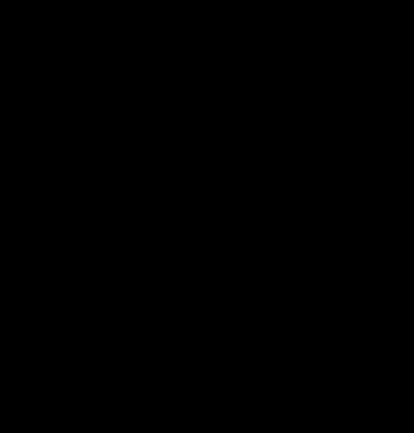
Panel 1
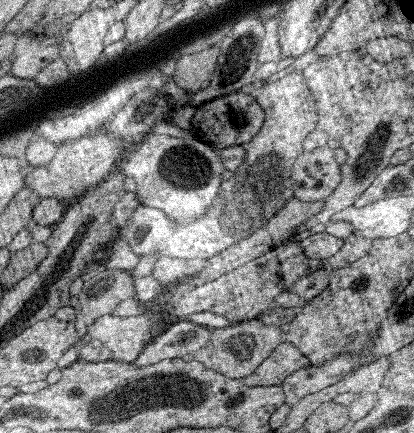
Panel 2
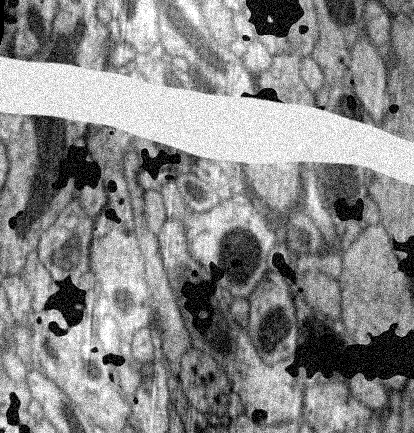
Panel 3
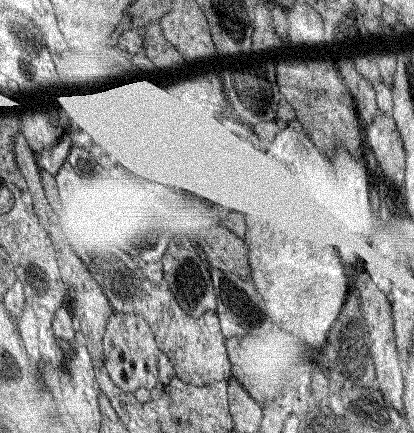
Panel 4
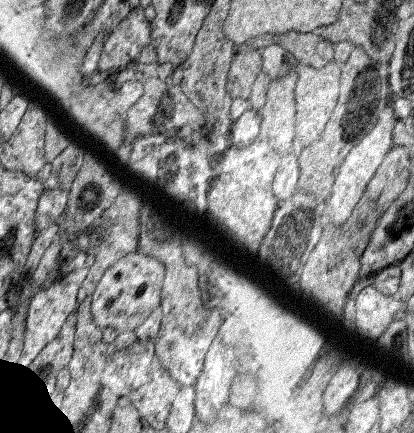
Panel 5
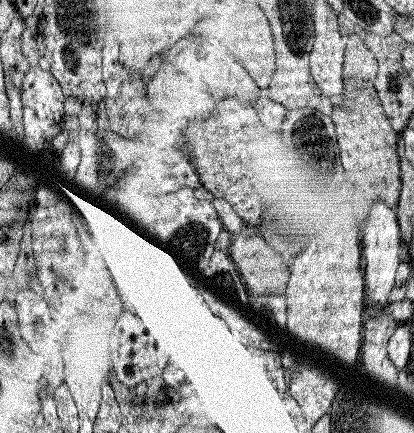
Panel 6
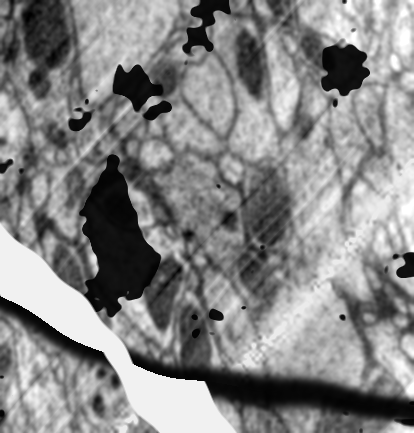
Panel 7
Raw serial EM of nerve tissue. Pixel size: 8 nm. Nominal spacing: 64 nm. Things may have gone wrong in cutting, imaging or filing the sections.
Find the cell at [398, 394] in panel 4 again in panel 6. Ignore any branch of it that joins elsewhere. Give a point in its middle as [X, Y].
[379, 331]

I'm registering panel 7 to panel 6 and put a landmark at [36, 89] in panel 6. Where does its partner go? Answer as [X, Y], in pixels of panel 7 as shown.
[0, 120]

